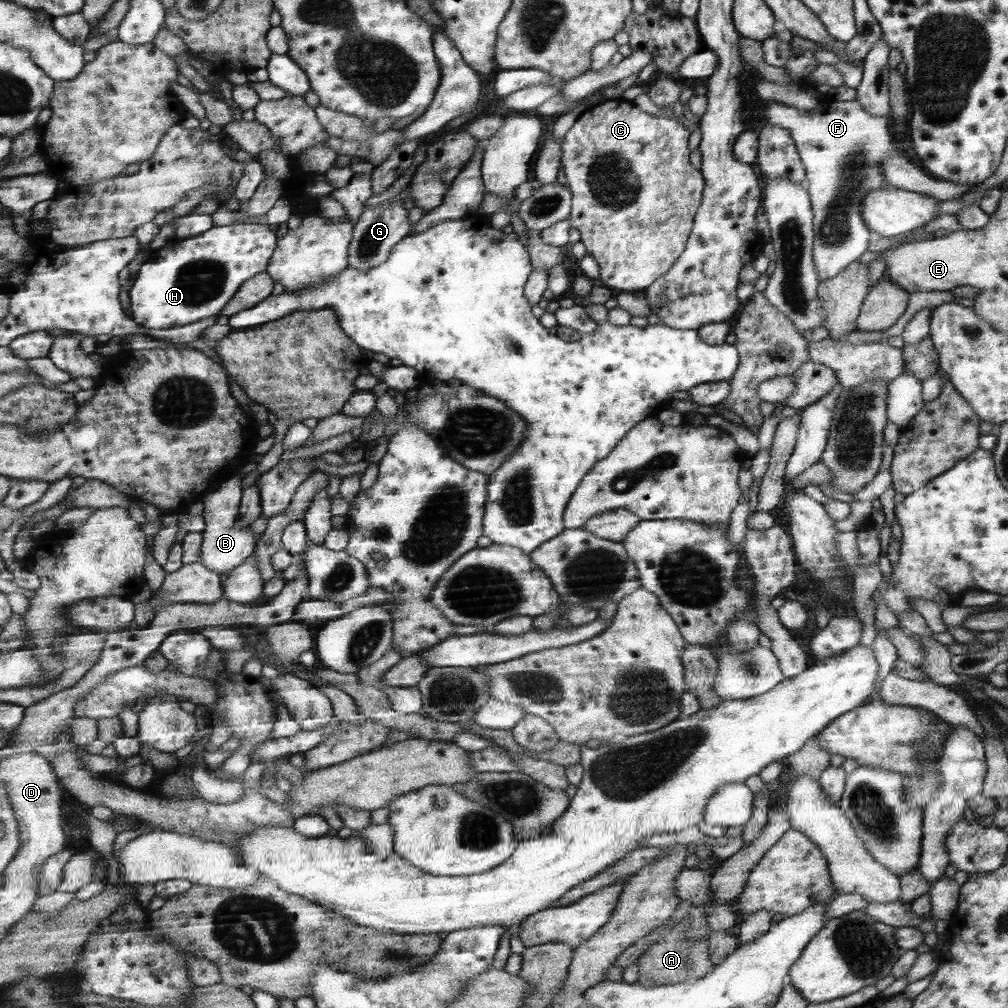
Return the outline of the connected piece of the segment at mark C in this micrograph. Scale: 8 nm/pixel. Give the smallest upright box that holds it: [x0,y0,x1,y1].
[560,98,705,291]

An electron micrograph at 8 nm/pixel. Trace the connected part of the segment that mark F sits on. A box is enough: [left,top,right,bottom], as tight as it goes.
[761,99,895,282]

